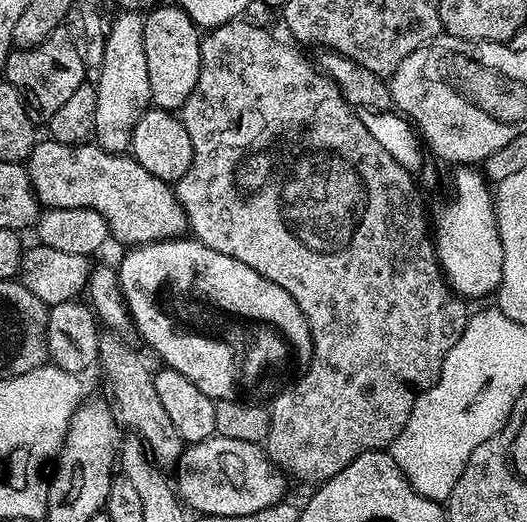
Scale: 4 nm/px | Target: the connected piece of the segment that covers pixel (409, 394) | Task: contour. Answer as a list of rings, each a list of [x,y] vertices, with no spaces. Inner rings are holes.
[[[244,17],[231,19],[231,21],[224,23],[220,27],[211,28],[200,40],[198,85],[194,85],[194,93],[190,93],[190,97],[186,97],[183,107],[178,112],[180,120],[186,125],[186,133],[190,133],[190,145],[194,145],[194,157],[190,161],[190,169],[186,169],[185,175],[176,182],[174,190],[188,218],[188,231],[191,232],[199,243],[214,249],[214,253],[226,253],[226,257],[234,257],[234,261],[242,261],[242,265],[250,265],[250,269],[254,269],[254,273],[262,273],[262,277],[274,281],[274,285],[282,285],[282,289],[286,289],[286,293],[290,293],[290,297],[294,297],[298,309],[306,317],[308,328],[312,334],[312,358],[307,360],[306,363],[308,372],[293,387],[286,388],[273,403],[270,403],[268,413],[270,429],[268,430],[268,438],[266,440],[266,450],[268,458],[276,464],[279,470],[284,472],[285,476],[292,478],[293,475],[294,478],[301,479],[304,483],[319,485],[330,477],[342,473],[342,469],[346,469],[346,465],[350,465],[350,461],[354,461],[354,457],[358,457],[367,451],[382,451],[391,448],[395,444],[396,435],[402,433],[402,429],[406,425],[406,421],[410,417],[418,397],[423,391],[429,391],[436,384],[450,349],[454,349],[454,345],[458,345],[458,337],[462,337],[462,333],[468,324],[470,308],[468,308],[469,304],[461,299],[459,295],[455,294],[452,288],[448,286],[448,281],[445,279],[443,271],[440,270],[440,262],[436,259],[436,245],[433,236],[430,234],[430,219],[429,216],[428,219],[424,216],[424,203],[420,200],[420,191],[416,188],[418,183],[414,178],[413,172],[407,171],[402,165],[398,165],[398,161],[394,161],[394,157],[390,157],[390,153],[386,153],[386,149],[382,149],[382,145],[378,145],[378,141],[374,141],[374,137],[370,137],[370,129],[366,129],[366,125],[362,125],[362,121],[357,117],[353,107],[342,97],[339,87],[320,70],[313,60],[311,63],[300,52],[303,50],[299,46],[293,45],[291,42],[288,42],[289,44],[283,43],[282,40],[275,39],[266,28],[255,27],[254,24],[247,23],[246,20],[247,18]]]

